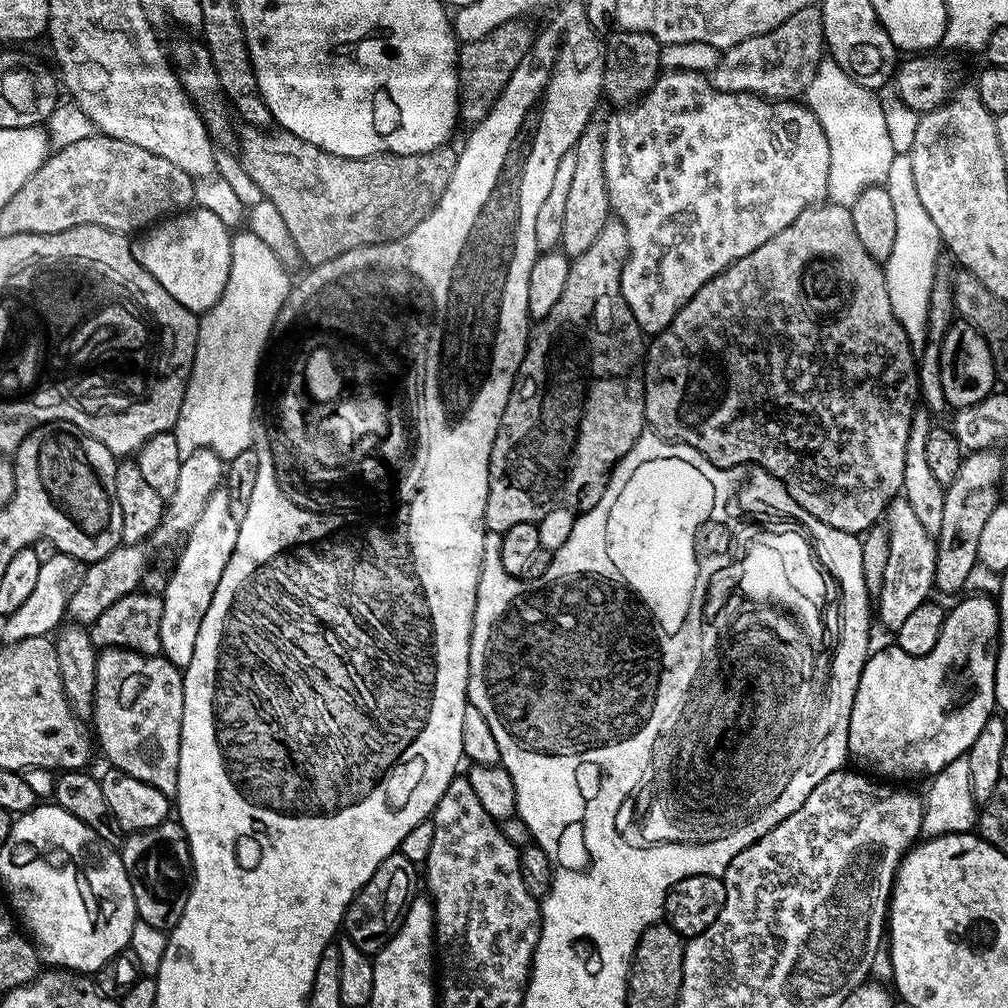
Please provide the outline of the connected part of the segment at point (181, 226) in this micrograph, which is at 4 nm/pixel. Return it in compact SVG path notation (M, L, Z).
M196 206L189 211L159 221L155 226L149 227L143 236L144 241L138 240L140 238L132 240L134 258L139 260L144 271L154 274L154 278L158 278L162 290L166 290L166 294L170 294L170 298L174 298L179 304L186 306L186 310L197 314L210 311L219 302L223 291L226 290L227 279L230 278L232 242L229 225L222 222L219 212L211 212L208 208Z

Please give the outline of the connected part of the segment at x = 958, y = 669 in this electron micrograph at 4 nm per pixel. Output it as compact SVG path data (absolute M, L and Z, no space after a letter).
M968 594L960 599L964 598L965 600L958 601L953 608L947 609L942 634L938 634L938 642L934 646L934 650L930 650L930 654L911 656L906 654L906 650L889 646L889 648L882 649L881 652L876 650L869 655L866 666L862 670L862 682L858 682L854 686L854 706L850 710L850 722L848 723L848 755L853 761L857 760L861 764L861 766L859 765L861 769L880 778L891 778L896 782L903 781L900 780L903 776L932 778L937 772L942 771L948 763L968 753L970 746L974 746L974 738L978 738L982 726L986 726L988 719L997 711L994 674L996 673L996 655L1000 652L1000 610L997 601L991 595Z

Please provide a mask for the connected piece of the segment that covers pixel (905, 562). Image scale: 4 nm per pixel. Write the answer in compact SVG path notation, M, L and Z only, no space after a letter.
M903 498L890 501L886 509L886 523L890 530L890 558L886 562L886 576L878 597L878 620L889 630L906 622L908 615L933 595L936 582L936 541L918 522L910 502Z

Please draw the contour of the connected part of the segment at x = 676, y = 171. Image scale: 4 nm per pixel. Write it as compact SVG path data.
M669 71L654 82L654 86L635 104L617 111L617 116L607 117L604 125L602 170L606 174L608 206L615 219L626 230L628 261L622 270L622 298L630 306L630 314L638 322L641 332L661 332L680 313L681 308L706 282L723 274L734 262L746 258L758 246L770 242L774 234L782 234L808 208L815 208L828 200L830 178L830 148L818 118L803 103L790 100L766 100L747 94L717 92L703 75L694 72Z

